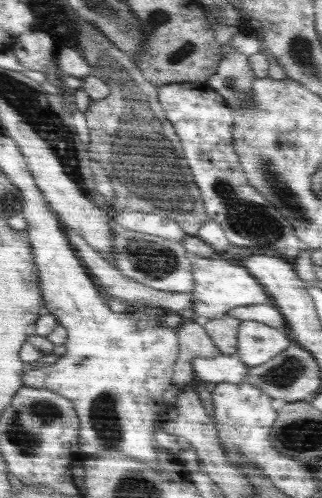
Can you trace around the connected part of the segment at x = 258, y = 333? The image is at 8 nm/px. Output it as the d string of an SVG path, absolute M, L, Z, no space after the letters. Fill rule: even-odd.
M242 321L237 338L239 345L235 355L248 368L268 362L292 344L286 332L254 321Z

